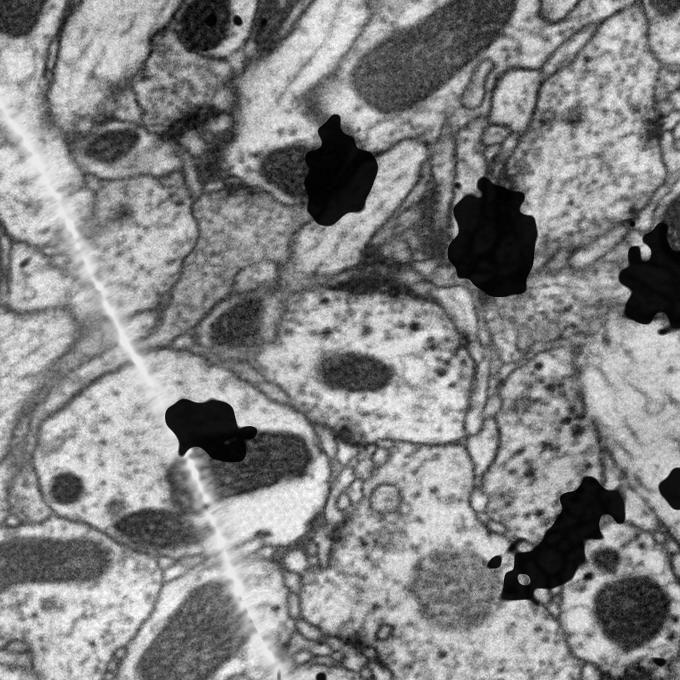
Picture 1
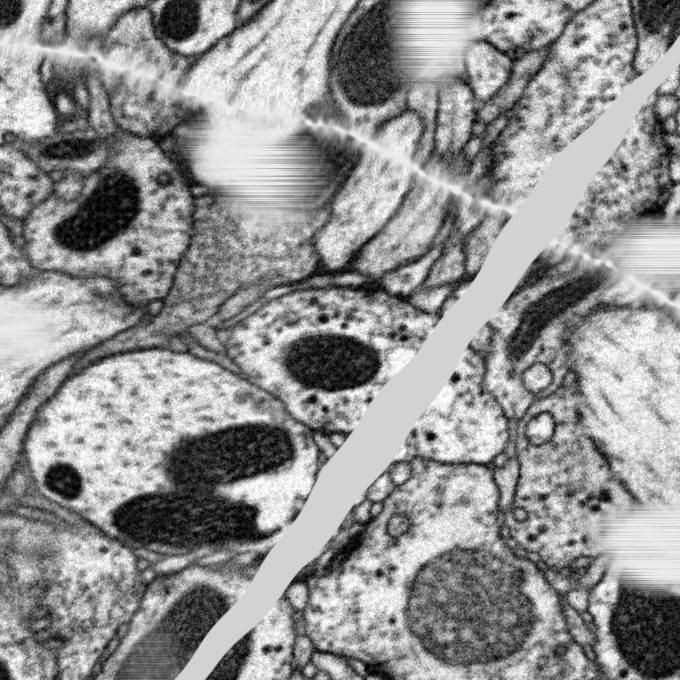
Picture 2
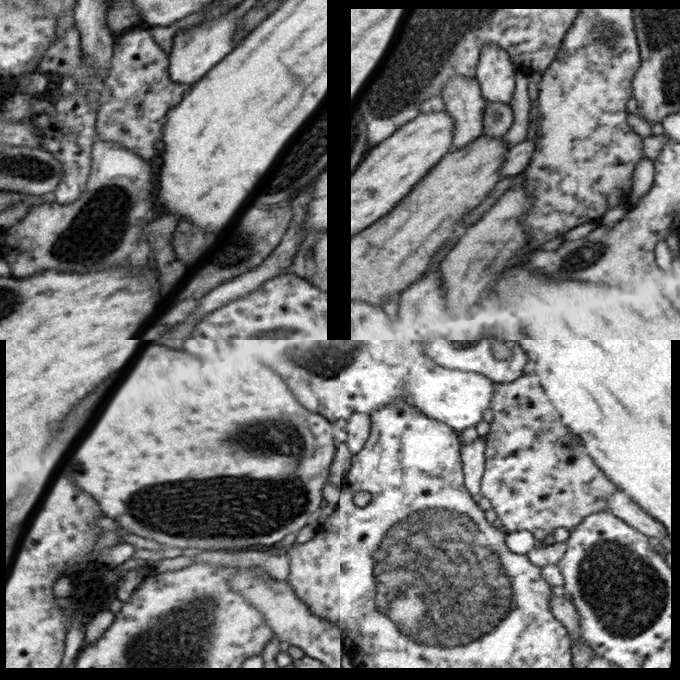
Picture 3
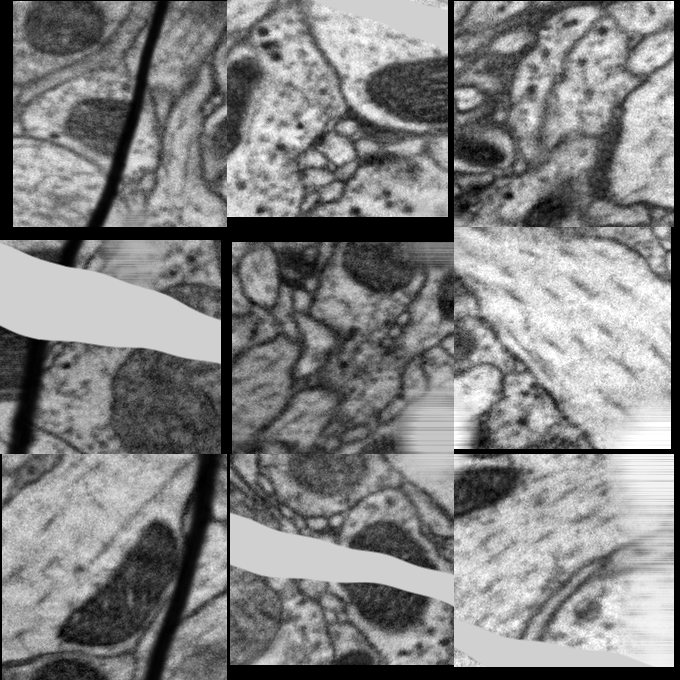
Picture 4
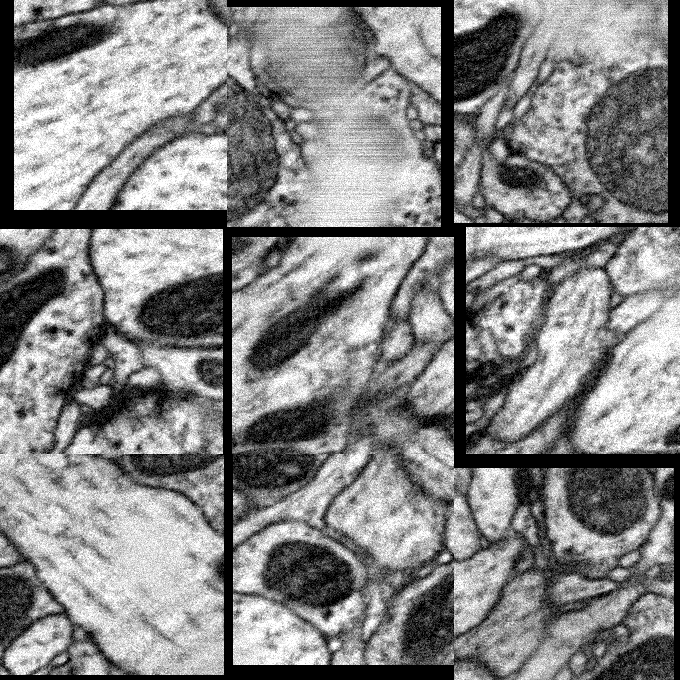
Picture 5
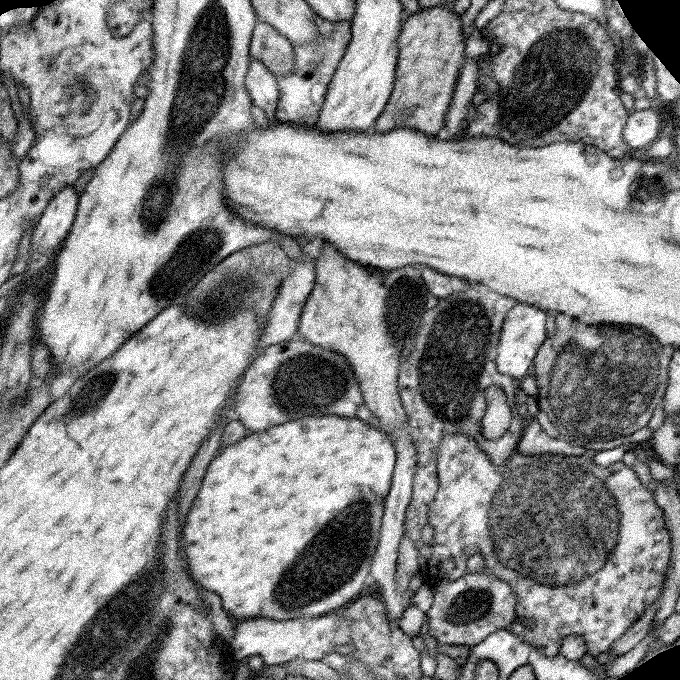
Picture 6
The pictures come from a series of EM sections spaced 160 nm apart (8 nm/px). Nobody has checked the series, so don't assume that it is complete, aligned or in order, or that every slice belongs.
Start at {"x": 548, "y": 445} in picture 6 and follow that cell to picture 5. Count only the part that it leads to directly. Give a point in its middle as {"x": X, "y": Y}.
{"x": 234, "y": 60}

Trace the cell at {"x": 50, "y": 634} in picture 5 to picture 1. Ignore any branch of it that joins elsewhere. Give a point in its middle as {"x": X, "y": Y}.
{"x": 372, "y": 366}

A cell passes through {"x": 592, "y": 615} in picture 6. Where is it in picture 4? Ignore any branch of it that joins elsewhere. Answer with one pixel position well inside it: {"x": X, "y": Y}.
{"x": 169, "y": 408}

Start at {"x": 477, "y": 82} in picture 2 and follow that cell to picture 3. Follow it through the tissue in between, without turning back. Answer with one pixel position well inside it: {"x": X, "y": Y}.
{"x": 495, "y": 75}

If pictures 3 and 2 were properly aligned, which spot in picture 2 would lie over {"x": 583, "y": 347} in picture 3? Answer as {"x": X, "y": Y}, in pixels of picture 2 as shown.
{"x": 610, "y": 378}

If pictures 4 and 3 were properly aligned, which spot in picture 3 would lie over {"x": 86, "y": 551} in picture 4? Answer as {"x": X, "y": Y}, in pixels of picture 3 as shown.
{"x": 278, "y": 124}

